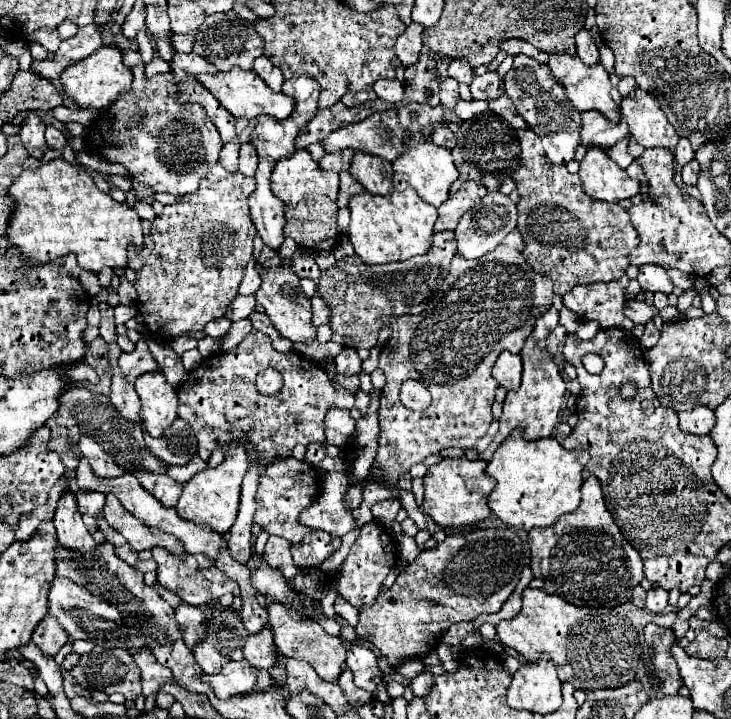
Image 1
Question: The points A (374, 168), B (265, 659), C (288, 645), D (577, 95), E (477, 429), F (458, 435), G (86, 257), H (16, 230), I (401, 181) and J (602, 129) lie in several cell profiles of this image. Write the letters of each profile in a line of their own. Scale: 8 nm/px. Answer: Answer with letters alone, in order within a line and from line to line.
A
B
C
D
E F
G H
I
J

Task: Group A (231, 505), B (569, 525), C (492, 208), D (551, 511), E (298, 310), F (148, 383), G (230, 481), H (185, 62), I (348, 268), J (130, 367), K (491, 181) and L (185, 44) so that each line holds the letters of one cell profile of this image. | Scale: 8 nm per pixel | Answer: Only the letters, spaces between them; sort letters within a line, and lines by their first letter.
A G
B
C
D
E
F
H
I
J
K
L

